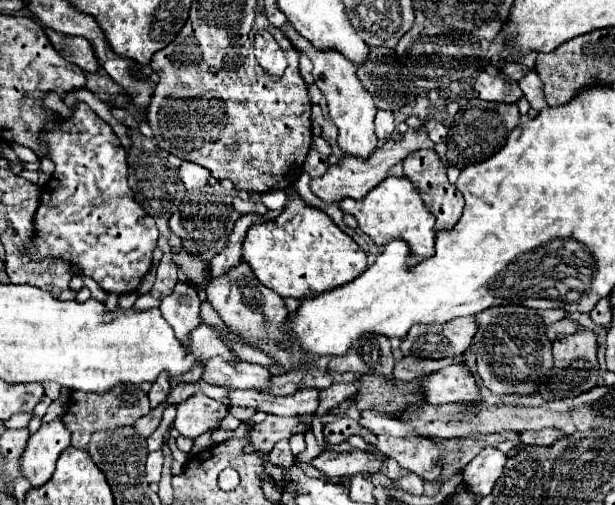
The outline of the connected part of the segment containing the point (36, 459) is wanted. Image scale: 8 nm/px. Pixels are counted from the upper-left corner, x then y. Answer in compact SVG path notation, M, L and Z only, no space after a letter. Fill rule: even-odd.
M54 419L44 423L30 437L30 443L20 459L20 467L32 487L40 487L52 477L58 455L70 447L70 435L72 433L64 429L62 419Z

